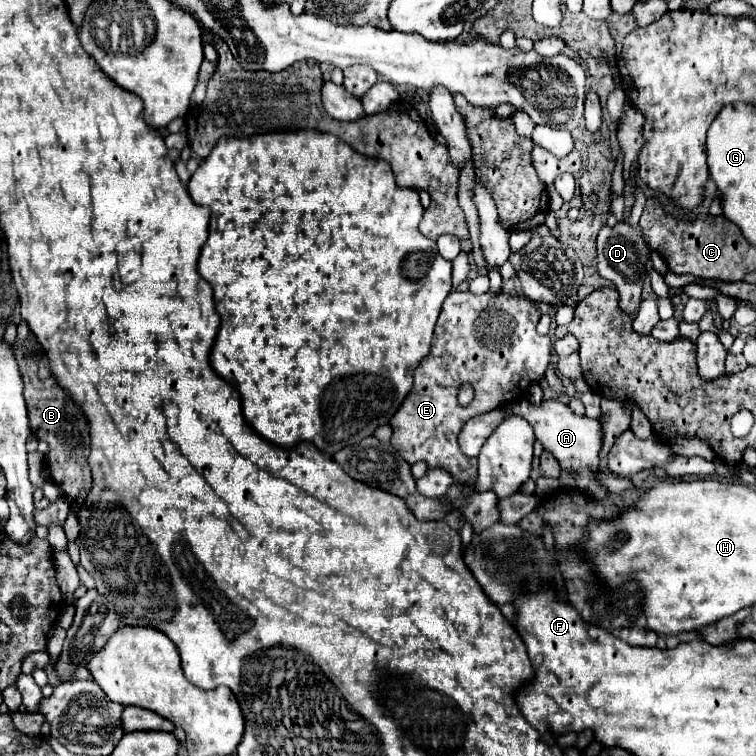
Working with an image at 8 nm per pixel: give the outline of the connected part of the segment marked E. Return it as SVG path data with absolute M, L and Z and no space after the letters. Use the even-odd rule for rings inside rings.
M451 291L449 297L443 303L439 321L435 325L433 333L433 345L431 353L427 355L427 361L423 359L417 369L415 369L415 381L413 389L397 409L397 413L391 417L389 425L393 429L391 445L397 449L397 453L407 461L407 463L417 463L419 461L419 447L423 447L423 459L435 459L439 463L455 463L461 457L459 451L458 435L465 421L475 415L475 413L485 413L489 409L507 405L509 401L521 397L529 383L539 383L545 369L549 367L551 359L551 339L543 337L535 331L535 325L541 317L541 311L535 307L535 303L517 293L483 293L483 295L473 295L473 293L461 293L461 291ZM463 383L469 383L473 389L477 389L477 397L465 407L457 403L457 393Z

